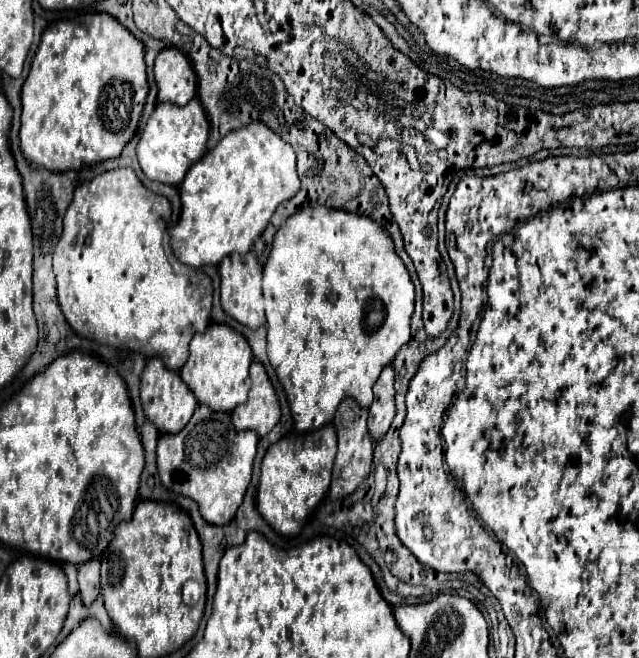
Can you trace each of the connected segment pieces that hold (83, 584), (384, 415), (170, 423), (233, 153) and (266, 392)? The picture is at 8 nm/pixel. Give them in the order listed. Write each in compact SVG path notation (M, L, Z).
M91 559L83 563L79 571L79 595L85 605L91 605L99 597L99 559Z
M389 363L381 371L381 375L373 387L375 401L369 407L369 431L375 441L379 441L387 433L387 429L393 421L393 415L395 415L395 389L393 389L393 385L395 385L395 369Z
M153 357L147 361L147 367L141 375L141 403L145 409L145 415L151 423L155 423L155 427L161 433L177 433L185 427L185 423L189 421L189 417L193 415L193 411L197 409L197 399L193 395L193 391L189 391L189 387L181 381L177 371L169 371L163 363L161 357Z
M249 123L225 135L215 149L205 153L187 171L183 183L179 185L183 211L179 223L171 229L171 243L177 249L179 259L189 267L219 265L219 261L231 253L245 255L247 251L251 251L253 241L263 233L277 205L291 199L297 191L299 191L299 177L293 149L263 123Z
M259 361L251 363L249 375L251 375L251 383L253 383L253 387L249 391L249 399L233 409L231 421L237 431L251 429L259 437L263 437L281 419L279 399L277 399L275 389L265 373L265 367Z

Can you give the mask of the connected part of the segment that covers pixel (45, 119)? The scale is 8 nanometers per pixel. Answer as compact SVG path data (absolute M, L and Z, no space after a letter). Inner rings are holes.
M87 13L75 21L57 21L43 31L39 49L31 61L31 71L23 83L21 151L29 163L49 171L71 171L117 159L137 129L147 93L145 45L115 17L107 13Z

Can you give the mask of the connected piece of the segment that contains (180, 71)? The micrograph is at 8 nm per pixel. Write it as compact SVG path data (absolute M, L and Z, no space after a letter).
M165 47L155 59L155 81L159 87L159 101L185 105L195 97L197 77L189 57L177 47Z

